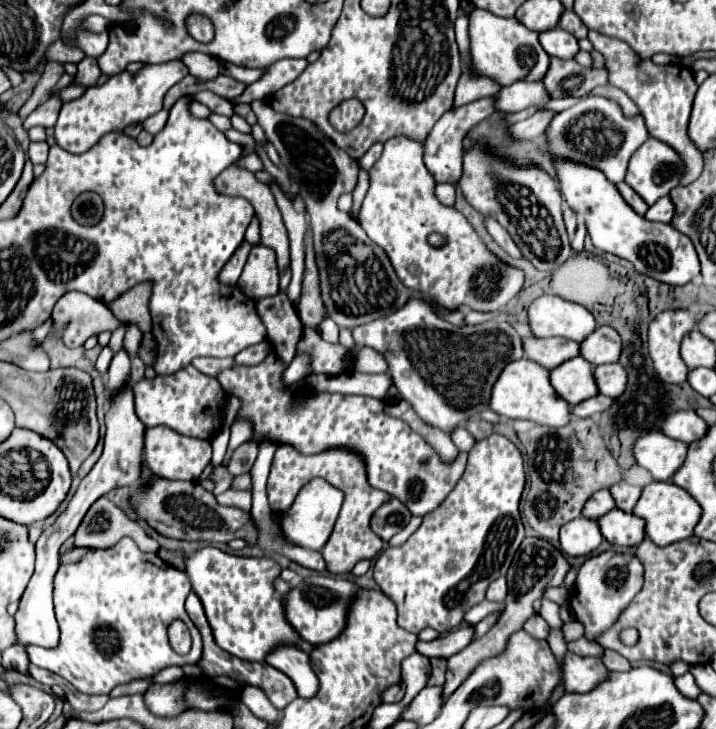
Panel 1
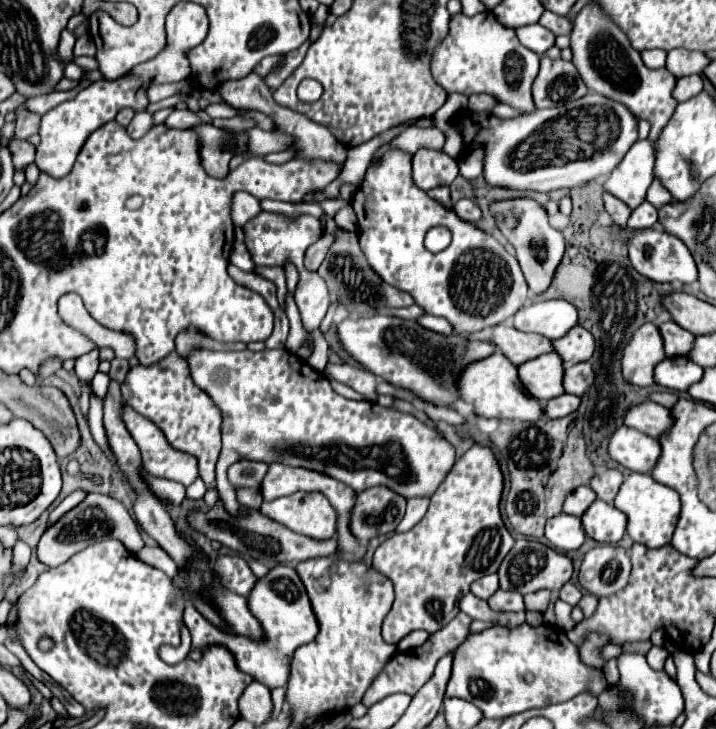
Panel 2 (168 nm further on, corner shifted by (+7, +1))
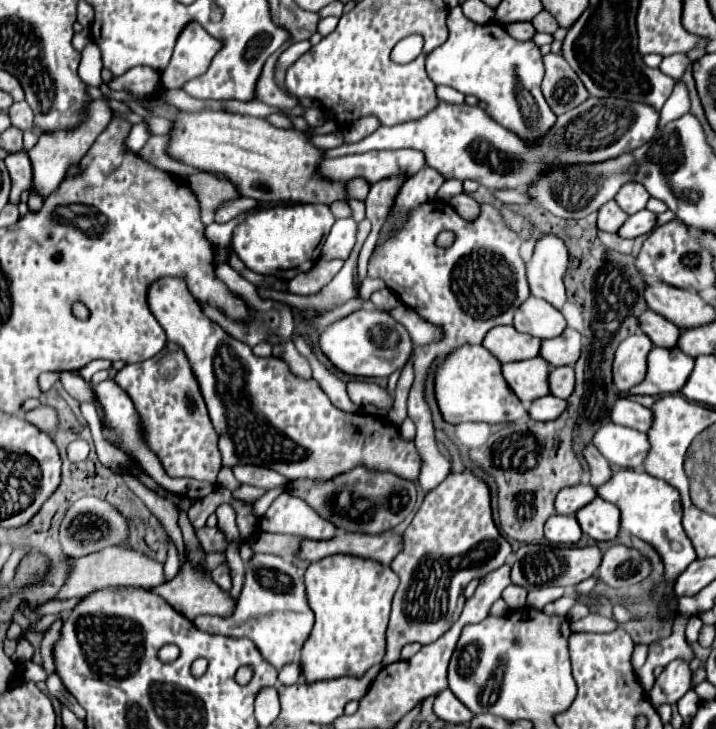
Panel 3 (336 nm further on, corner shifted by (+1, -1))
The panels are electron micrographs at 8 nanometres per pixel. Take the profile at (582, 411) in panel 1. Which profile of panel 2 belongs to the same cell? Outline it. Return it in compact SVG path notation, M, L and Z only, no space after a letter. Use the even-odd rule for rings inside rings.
M562 394L544 404L544 416L562 418L562 416L568 416L570 412L574 412L578 406L580 406L580 398L576 398L572 394Z

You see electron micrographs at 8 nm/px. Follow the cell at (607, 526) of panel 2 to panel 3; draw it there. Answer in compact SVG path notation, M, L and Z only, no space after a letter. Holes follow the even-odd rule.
M596 498L588 506L578 510L576 520L582 532L596 542L614 540L620 532L620 510L602 498Z

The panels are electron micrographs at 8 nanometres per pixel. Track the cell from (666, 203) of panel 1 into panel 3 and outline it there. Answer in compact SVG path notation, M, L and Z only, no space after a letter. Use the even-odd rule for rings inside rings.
M640 210L638 214L630 216L622 228L618 230L618 234L622 238L636 238L636 236L642 236L642 234L648 234L652 232L656 226L656 214L650 212L650 210Z

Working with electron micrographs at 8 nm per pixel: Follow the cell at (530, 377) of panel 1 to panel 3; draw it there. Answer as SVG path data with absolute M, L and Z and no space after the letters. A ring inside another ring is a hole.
M462 346L448 356L436 374L436 400L444 420L450 424L468 420L498 424L528 418L528 410L502 378L502 364L484 346Z

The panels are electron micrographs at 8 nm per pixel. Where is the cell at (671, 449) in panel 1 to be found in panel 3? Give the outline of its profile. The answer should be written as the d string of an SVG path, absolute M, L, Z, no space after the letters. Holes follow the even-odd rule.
M606 424L598 430L592 444L602 452L602 456L618 468L642 468L646 454L650 452L648 436L626 426Z

